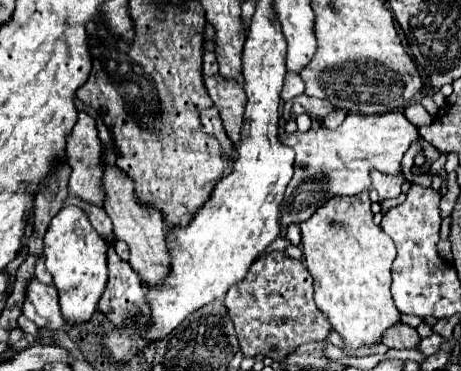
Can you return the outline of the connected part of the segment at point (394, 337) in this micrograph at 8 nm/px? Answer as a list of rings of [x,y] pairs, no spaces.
[[[395,325],[391,327],[385,335],[383,335],[383,343],[389,347],[389,349],[417,349],[421,337],[417,333],[417,329],[409,327],[409,325]]]

